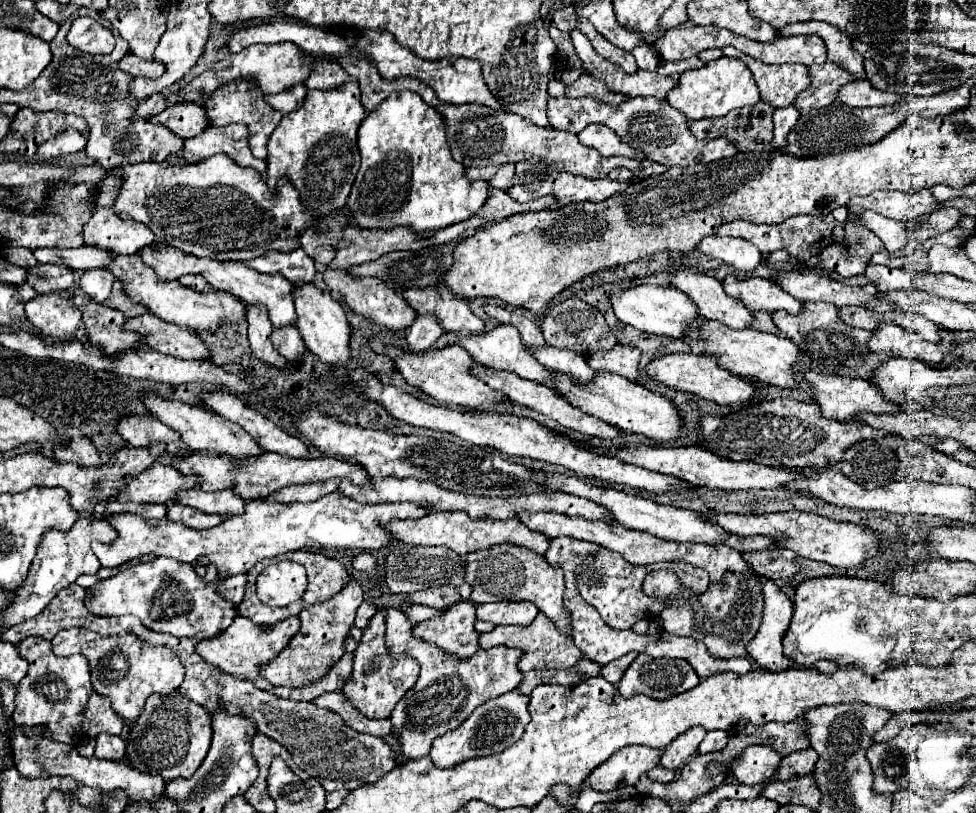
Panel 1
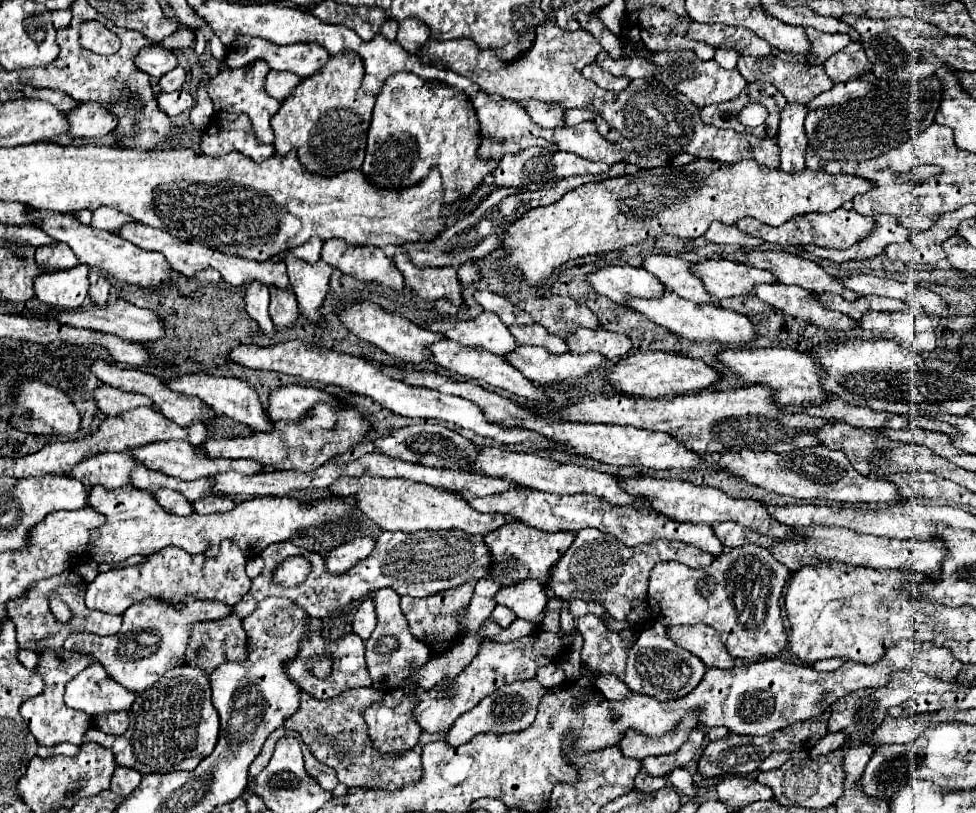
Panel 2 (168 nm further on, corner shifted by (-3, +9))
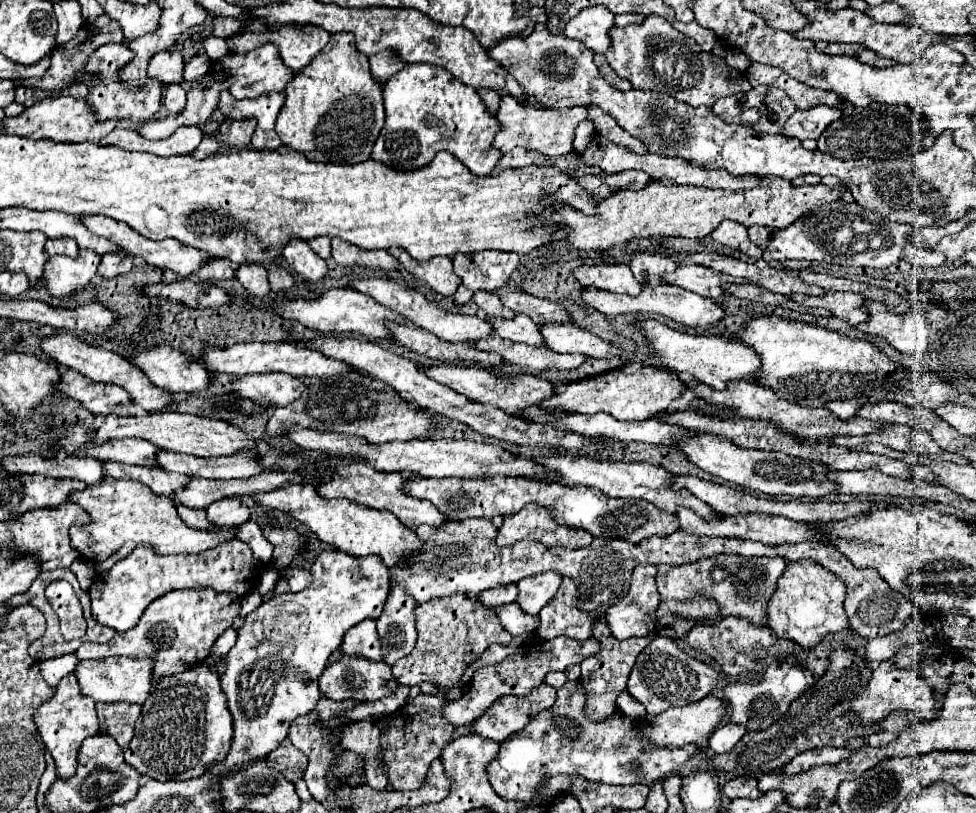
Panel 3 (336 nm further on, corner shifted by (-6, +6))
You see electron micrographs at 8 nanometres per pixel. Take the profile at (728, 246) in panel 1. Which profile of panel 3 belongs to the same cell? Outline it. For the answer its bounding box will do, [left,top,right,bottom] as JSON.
[711,220,761,260]

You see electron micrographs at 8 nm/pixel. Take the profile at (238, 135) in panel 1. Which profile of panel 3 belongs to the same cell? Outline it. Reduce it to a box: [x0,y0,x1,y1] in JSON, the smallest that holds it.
[219,118,255,148]

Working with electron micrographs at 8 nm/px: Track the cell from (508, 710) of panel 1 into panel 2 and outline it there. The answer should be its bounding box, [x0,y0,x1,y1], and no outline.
[446,679,546,747]

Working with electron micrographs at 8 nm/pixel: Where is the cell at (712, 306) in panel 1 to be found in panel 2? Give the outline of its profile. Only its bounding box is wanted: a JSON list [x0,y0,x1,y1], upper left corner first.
[642,255,720,307]

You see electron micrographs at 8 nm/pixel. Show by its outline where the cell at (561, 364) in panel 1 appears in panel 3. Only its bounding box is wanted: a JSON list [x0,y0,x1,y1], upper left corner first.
[485,314,543,346]

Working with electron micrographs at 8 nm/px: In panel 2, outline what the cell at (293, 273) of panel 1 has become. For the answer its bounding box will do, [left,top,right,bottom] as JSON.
[306,237,322,263]

